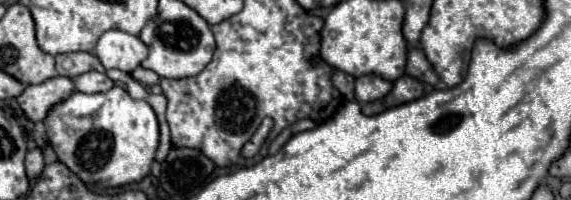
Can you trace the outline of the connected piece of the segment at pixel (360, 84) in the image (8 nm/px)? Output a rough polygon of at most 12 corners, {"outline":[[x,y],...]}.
{"outline":[[377,75],[355,79],[355,101],[385,97],[391,83]]}

